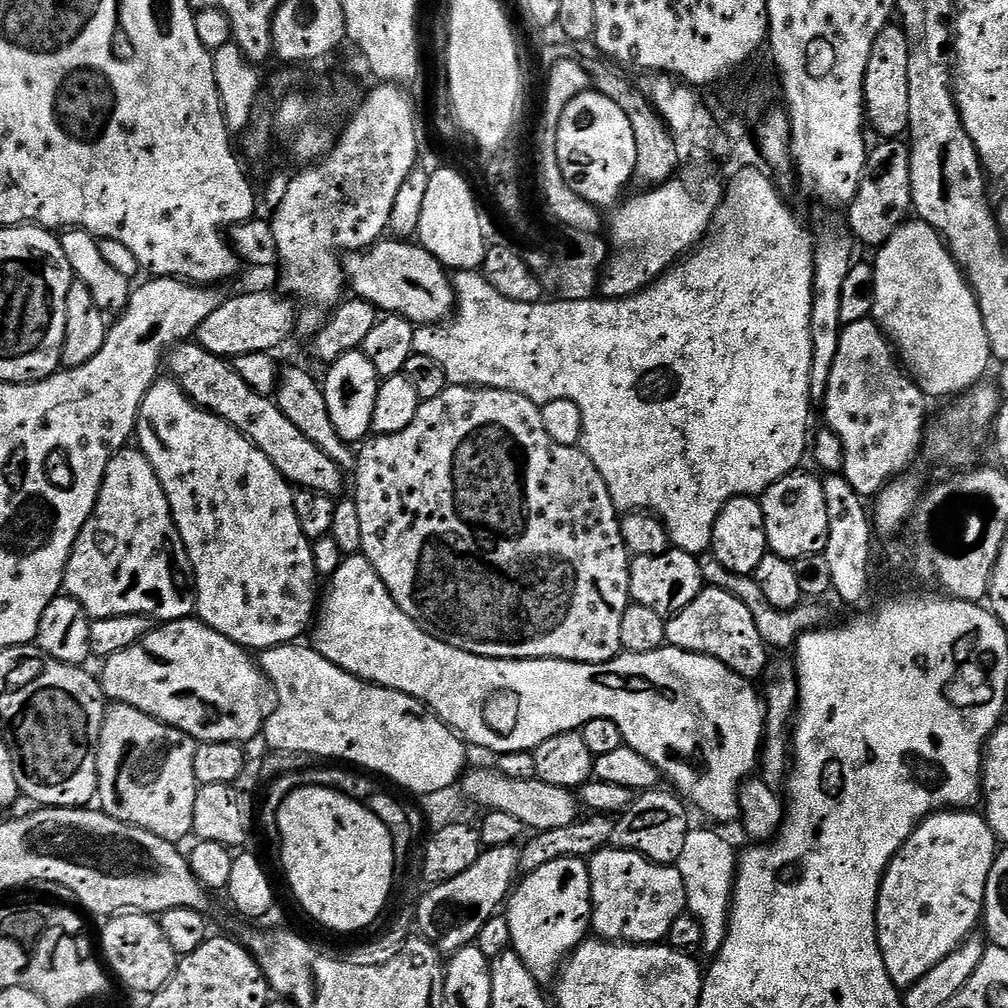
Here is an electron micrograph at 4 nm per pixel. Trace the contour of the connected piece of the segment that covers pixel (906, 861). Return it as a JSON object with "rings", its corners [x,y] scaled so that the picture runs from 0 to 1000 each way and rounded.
{"rings":[[[934,804],[917,811],[906,821],[901,834],[889,845],[877,864],[869,896],[869,926],[879,962],[890,980],[900,982],[935,950],[969,924],[976,907],[976,884],[988,854],[990,834],[979,813],[968,804]]]}

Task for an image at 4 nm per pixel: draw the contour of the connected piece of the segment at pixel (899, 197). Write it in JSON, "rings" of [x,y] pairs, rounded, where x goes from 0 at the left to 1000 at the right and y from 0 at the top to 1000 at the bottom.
{"rings":[[[877,137],[870,147],[861,153],[857,172],[844,202],[840,203],[840,225],[845,225],[844,233],[850,239],[862,242],[865,248],[872,247],[887,232],[887,228],[902,217],[905,205],[905,186],[903,185],[903,147],[896,138]]]}

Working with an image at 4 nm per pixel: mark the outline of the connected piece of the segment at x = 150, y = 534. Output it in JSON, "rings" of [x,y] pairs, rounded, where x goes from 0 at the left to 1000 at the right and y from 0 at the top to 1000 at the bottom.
{"rings":[[[124,443],[122,446],[114,449],[114,451],[112,451],[111,457],[107,459],[107,465],[105,466],[105,470],[103,471],[103,477],[101,478],[101,482],[99,483],[99,489],[97,490],[97,494],[95,495],[95,501],[93,502],[93,506],[89,510],[89,514],[86,516],[86,518],[84,518],[81,522],[81,526],[77,530],[77,534],[75,535],[75,537],[73,538],[73,542],[71,543],[71,549],[69,550],[69,554],[67,555],[67,560],[63,563],[63,586],[66,588],[66,590],[72,591],[72,593],[76,595],[78,599],[80,599],[80,601],[83,602],[83,606],[87,608],[88,612],[90,612],[91,615],[100,615],[101,613],[113,613],[114,611],[124,611],[125,609],[137,609],[138,611],[145,611],[155,617],[166,617],[169,615],[186,615],[191,610],[192,607],[192,591],[191,588],[188,586],[188,576],[187,579],[185,576],[183,576],[184,564],[181,563],[181,560],[181,564],[179,564],[179,560],[177,557],[175,557],[175,548],[177,552],[176,536],[177,533],[175,530],[175,519],[171,517],[171,507],[169,506],[169,502],[167,501],[167,495],[165,494],[165,490],[161,486],[161,482],[157,478],[157,474],[153,470],[153,466],[149,462],[149,458],[146,456],[146,454],[144,454],[142,448],[136,446],[134,443]]]}

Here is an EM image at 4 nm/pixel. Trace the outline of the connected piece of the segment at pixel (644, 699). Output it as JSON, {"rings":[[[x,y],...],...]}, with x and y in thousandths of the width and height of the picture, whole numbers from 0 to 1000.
{"rings":[[[346,551],[335,562],[326,579],[329,580],[325,588],[322,591],[320,588],[315,599],[315,610],[308,627],[309,642],[319,649],[319,653],[347,668],[354,666],[353,651],[369,663],[381,662],[371,671],[372,678],[420,696],[465,739],[473,738],[488,746],[528,748],[538,736],[560,726],[575,726],[581,716],[589,716],[589,712],[610,714],[617,724],[620,739],[641,752],[650,765],[652,762],[688,803],[695,802],[706,813],[729,814],[734,810],[734,783],[743,773],[742,765],[751,761],[760,734],[760,702],[747,676],[738,675],[708,652],[660,641],[644,647],[616,646],[600,659],[578,659],[568,655],[492,655],[489,651],[466,649],[422,627],[393,600],[379,573],[360,551]]]}

